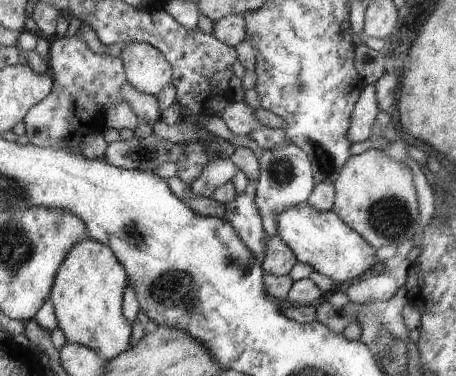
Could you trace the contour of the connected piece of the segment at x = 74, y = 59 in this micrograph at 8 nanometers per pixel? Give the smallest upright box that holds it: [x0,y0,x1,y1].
[22,28,162,156]

